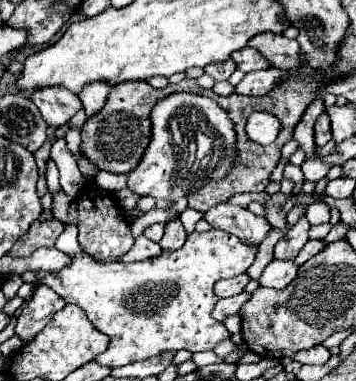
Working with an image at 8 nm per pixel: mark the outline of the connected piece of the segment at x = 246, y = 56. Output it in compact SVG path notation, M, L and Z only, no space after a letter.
M241 48L241 50L235 50L231 54L231 60L237 64L237 68L241 72L253 72L253 70L265 70L269 68L269 62L261 56L259 50L255 48Z

